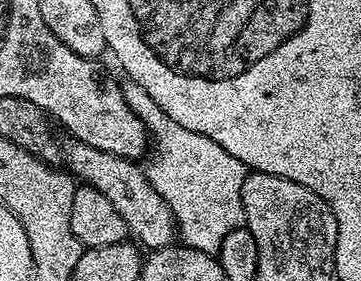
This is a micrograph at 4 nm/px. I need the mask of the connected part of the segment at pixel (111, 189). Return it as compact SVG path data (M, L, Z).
M78 142L70 143L70 145L70 148L68 145L63 152L64 163L66 165L69 163L68 171L82 185L99 190L99 194L103 194L103 198L107 198L107 202L111 202L111 206L119 210L119 218L123 218L126 229L132 235L134 232L138 236L136 239L146 249L168 248L174 243L177 226L173 222L171 210L167 202L163 202L163 198L155 194L155 188L145 177L145 169L140 163L125 160L122 156L115 154L107 154L103 150L97 150L95 146Z

